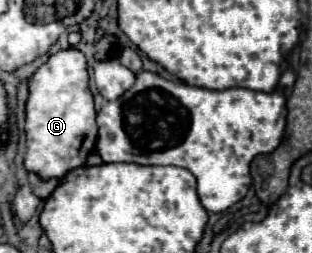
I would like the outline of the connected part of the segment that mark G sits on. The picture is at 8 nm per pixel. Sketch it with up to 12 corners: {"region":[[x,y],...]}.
{"region":[[49,57],[29,79],[25,169],[85,165],[97,143],[87,61]]}

